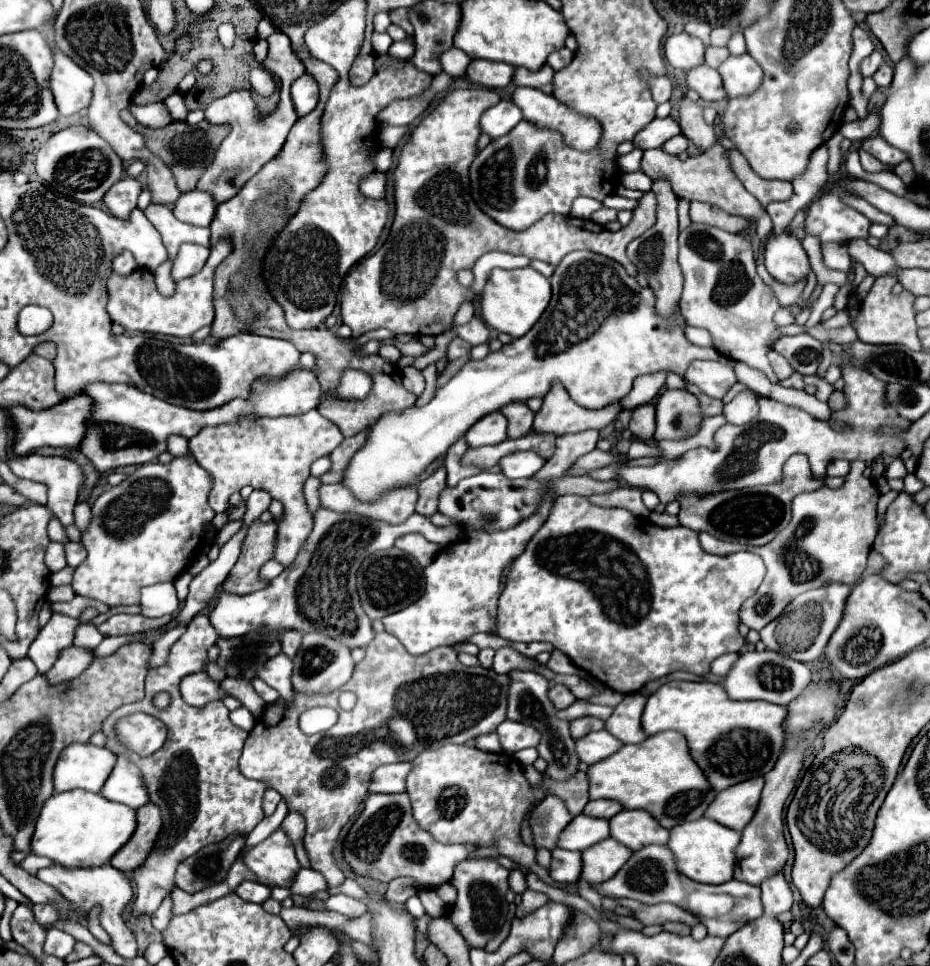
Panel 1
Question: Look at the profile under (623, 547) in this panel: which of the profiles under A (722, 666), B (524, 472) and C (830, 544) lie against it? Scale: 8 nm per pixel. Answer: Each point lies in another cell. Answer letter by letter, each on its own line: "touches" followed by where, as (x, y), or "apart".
A: touches (720, 656)
B: apart
C: touches (759, 585)

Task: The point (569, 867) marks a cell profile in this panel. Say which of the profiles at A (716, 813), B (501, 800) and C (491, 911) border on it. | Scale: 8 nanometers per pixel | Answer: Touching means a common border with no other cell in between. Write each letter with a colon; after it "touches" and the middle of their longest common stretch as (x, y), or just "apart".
A: apart
B: touches (549, 875)
C: apart

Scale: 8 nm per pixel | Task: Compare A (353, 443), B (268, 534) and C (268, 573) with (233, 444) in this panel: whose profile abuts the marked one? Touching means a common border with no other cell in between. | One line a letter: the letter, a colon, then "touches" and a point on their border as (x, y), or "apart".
A: touches (336, 446)
B: touches (274, 539)
C: touches (278, 562)

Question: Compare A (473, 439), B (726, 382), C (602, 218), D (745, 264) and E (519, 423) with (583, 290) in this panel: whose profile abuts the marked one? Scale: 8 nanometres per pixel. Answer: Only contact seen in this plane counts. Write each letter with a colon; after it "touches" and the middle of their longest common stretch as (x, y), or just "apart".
A: touches (478, 420)
B: touches (709, 360)
C: apart
D: touches (722, 354)
E: touches (510, 403)

